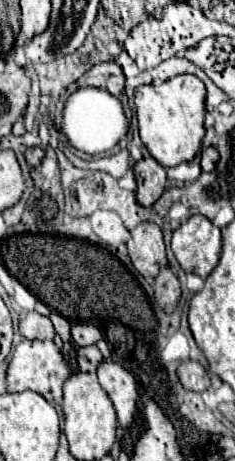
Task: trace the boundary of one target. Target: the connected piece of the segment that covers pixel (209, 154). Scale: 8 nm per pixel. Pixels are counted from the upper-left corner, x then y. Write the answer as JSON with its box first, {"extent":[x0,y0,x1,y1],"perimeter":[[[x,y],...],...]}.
{"extent":[202,147,218,171],"perimeter":[[[214,147],[202,149],[202,171],[212,171],[218,163],[218,151]]]}

